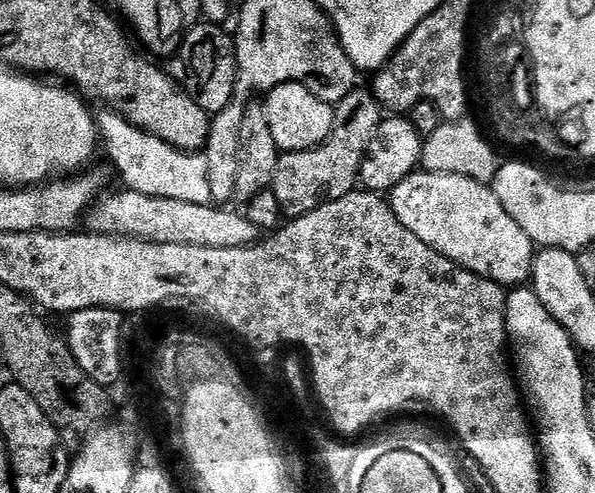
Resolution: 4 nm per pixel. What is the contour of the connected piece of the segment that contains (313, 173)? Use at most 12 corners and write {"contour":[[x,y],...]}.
{"contour":[[369,89],[334,106],[334,130],[283,153],[269,190],[287,219],[359,185],[384,111]]}

